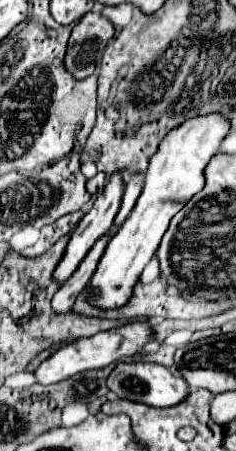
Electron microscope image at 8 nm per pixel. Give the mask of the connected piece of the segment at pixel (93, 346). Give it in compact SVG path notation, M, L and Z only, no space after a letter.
M124 324L124 326L116 326L112 330L106 330L106 332L98 332L88 338L78 338L70 344L62 344L52 356L48 356L44 362L40 362L40 366L34 370L34 378L42 386L56 384L82 370L104 368L112 362L118 362L120 358L132 356L136 352L146 352L144 350L146 342L150 342L150 324Z

